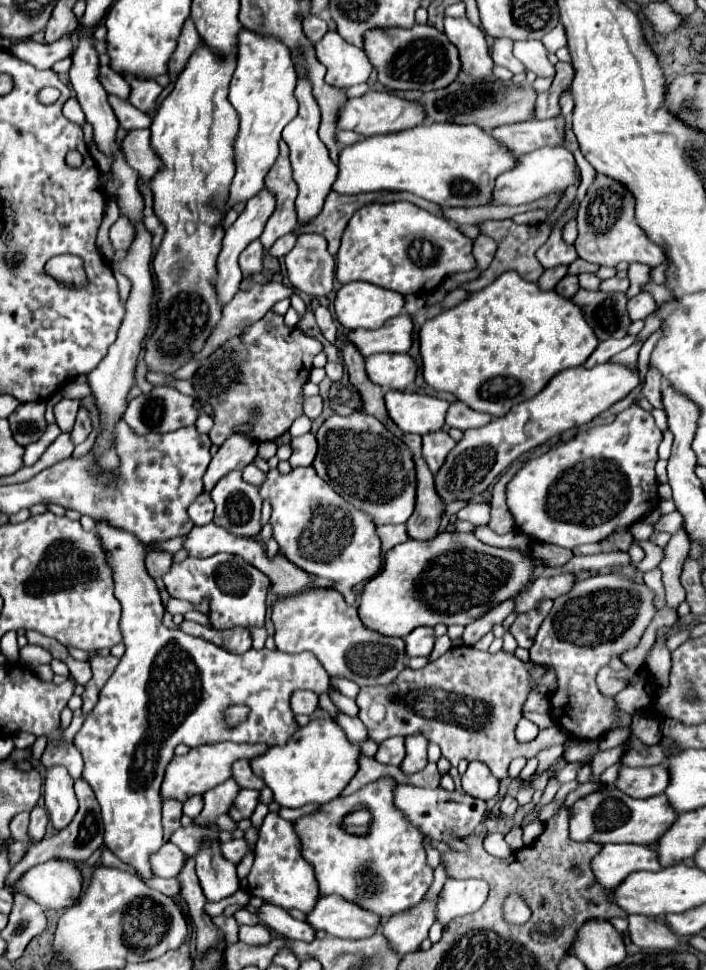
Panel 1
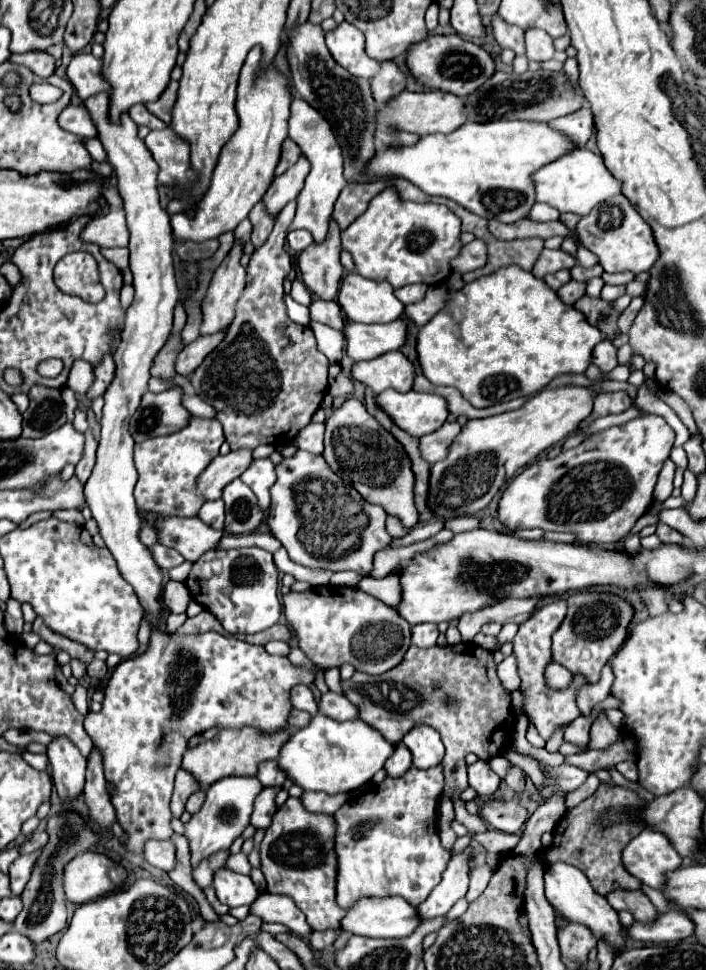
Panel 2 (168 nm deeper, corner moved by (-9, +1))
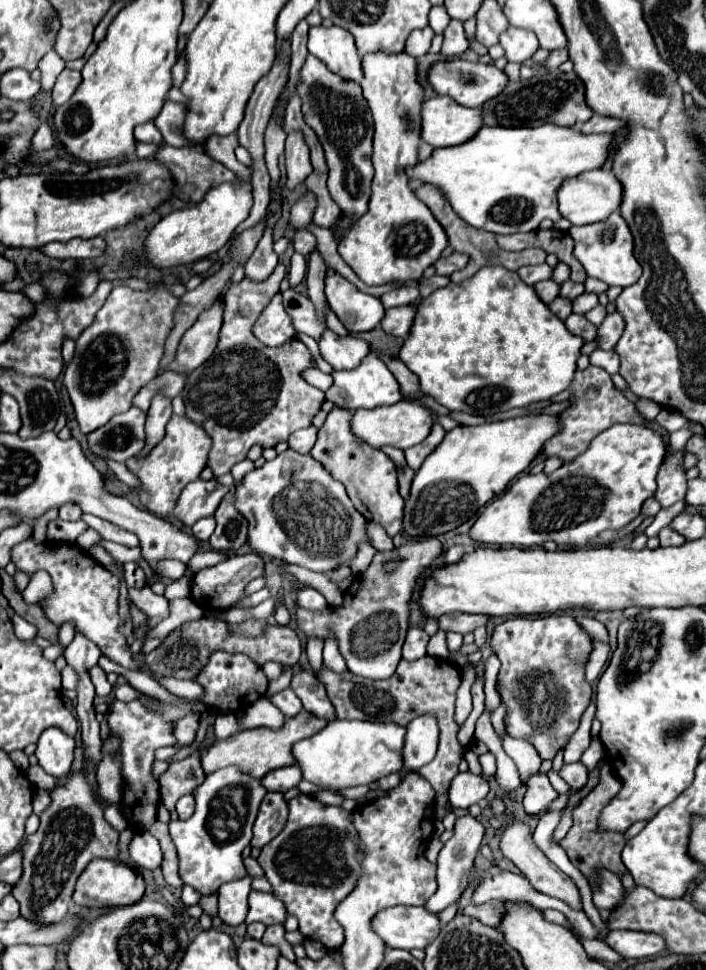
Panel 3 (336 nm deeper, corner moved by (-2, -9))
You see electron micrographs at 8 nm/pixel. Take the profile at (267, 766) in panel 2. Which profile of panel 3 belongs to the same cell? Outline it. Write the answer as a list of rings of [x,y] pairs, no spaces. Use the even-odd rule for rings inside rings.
[[[292,765],[292,767],[282,767],[282,769],[276,769],[276,771],[268,773],[268,775],[262,779],[262,785],[264,785],[268,791],[282,791],[282,793],[284,793],[284,791],[296,787],[300,781],[302,781],[300,767]]]

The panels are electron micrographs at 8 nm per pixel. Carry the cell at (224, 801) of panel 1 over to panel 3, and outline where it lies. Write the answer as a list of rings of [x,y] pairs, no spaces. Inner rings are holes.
[[[224,767],[206,775],[204,783],[194,791],[194,815],[186,821],[170,823],[184,885],[194,887],[202,895],[214,895],[222,883],[246,877],[242,851],[252,839],[252,825],[266,793],[260,779],[252,779],[238,767]]]

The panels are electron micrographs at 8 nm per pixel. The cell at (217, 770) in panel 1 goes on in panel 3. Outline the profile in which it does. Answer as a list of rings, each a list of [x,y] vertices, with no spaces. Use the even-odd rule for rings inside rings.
[[[300,711],[298,715],[290,717],[284,721],[284,725],[280,729],[268,729],[268,727],[258,727],[258,729],[246,729],[240,731],[224,741],[216,741],[212,747],[202,749],[202,767],[204,773],[212,773],[220,767],[228,767],[228,765],[236,765],[240,767],[244,773],[262,779],[266,773],[286,767],[286,765],[294,765],[296,759],[292,759],[292,745],[298,743],[300,739],[312,737],[318,731],[322,731],[326,727],[326,719],[320,719],[308,711]]]

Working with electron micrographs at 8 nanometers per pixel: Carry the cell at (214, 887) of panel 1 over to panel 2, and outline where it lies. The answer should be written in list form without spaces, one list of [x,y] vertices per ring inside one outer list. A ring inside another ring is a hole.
[[[231,869],[215,871],[213,887],[215,887],[217,899],[229,907],[251,905],[255,901],[255,897],[259,895],[259,889],[251,881],[251,877],[235,873]]]

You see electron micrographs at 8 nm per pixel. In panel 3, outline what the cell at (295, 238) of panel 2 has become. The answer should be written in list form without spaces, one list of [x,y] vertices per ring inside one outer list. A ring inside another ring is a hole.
[[[296,231],[294,239],[292,239],[292,245],[298,253],[310,255],[316,249],[316,237],[310,231]]]

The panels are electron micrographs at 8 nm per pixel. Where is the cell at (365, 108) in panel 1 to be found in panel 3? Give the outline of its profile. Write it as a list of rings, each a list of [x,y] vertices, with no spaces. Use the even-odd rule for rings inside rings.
[[[434,97],[422,105],[422,139],[434,147],[462,145],[484,125],[482,107],[470,109],[450,97]]]

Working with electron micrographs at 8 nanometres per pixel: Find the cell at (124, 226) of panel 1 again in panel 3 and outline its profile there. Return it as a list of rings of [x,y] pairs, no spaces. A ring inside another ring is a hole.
[[[94,237],[94,239],[70,239],[66,243],[48,243],[40,251],[52,259],[82,261],[82,259],[100,257],[104,253],[104,249],[106,249],[104,239]]]

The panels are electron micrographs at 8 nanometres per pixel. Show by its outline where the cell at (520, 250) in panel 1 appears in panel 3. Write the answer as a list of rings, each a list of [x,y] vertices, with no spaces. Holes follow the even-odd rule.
[[[424,185],[424,187],[416,189],[416,193],[418,193],[418,197],[430,207],[430,211],[434,213],[434,217],[438,219],[438,223],[442,223],[442,227],[444,227],[444,231],[446,231],[446,235],[448,235],[448,245],[450,245],[454,251],[466,253],[466,255],[470,257],[468,267],[464,267],[464,269],[460,269],[458,273],[452,273],[452,275],[450,275],[450,279],[452,279],[454,283],[460,283],[460,281],[472,277],[478,269],[482,269],[482,267],[486,267],[486,265],[502,265],[502,267],[506,267],[506,269],[510,269],[510,271],[518,271],[518,267],[524,267],[524,265],[540,265],[540,263],[546,261],[546,253],[540,251],[540,249],[526,249],[526,251],[520,251],[520,253],[508,253],[508,251],[504,251],[502,247],[498,247],[496,235],[492,235],[490,231],[480,231],[480,229],[476,229],[476,227],[464,223],[464,221],[452,211],[452,205],[444,199],[444,193],[440,191],[440,187]]]

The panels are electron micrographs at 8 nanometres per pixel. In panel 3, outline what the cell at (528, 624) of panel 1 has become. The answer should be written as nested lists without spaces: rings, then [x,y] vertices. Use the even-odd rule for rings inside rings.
[[[566,613],[542,615],[542,617],[510,617],[494,627],[490,647],[500,659],[502,667],[498,673],[498,693],[506,705],[506,733],[516,739],[524,739],[534,745],[542,761],[554,759],[554,755],[566,747],[572,733],[578,729],[582,713],[590,705],[592,685],[586,683],[586,663],[594,649],[592,637],[580,627],[580,623]]]

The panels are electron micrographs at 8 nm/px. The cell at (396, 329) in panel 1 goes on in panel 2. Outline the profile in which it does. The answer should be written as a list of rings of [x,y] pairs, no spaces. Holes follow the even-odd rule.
[[[397,319],[387,325],[349,323],[345,327],[347,355],[353,361],[369,361],[381,353],[399,351],[407,339],[407,321]]]

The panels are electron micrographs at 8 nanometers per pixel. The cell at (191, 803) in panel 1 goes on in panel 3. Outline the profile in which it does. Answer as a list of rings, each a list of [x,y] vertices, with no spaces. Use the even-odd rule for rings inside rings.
[[[184,795],[178,803],[176,803],[176,813],[180,819],[188,819],[194,813],[194,797],[192,795]]]

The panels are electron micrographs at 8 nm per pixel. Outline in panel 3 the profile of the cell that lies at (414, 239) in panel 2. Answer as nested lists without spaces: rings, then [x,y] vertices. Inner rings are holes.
[[[380,51],[362,57],[364,77],[360,85],[374,115],[372,163],[376,175],[372,181],[370,209],[340,241],[338,253],[366,285],[420,279],[424,269],[430,267],[448,245],[444,229],[428,211],[428,207],[416,199],[416,193],[410,187],[410,179],[406,175],[406,169],[418,163],[418,147],[422,143],[420,113],[424,89],[418,83],[416,65],[418,61],[404,51],[400,55],[388,55]]]

